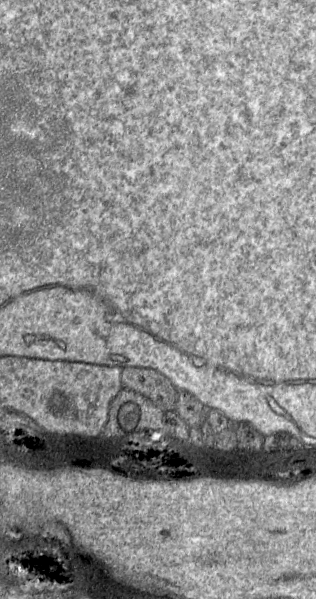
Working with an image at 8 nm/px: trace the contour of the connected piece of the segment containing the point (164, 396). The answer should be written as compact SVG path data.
M124 367L121 371L123 388L142 394L163 410L175 410L178 389L160 372L143 367Z

